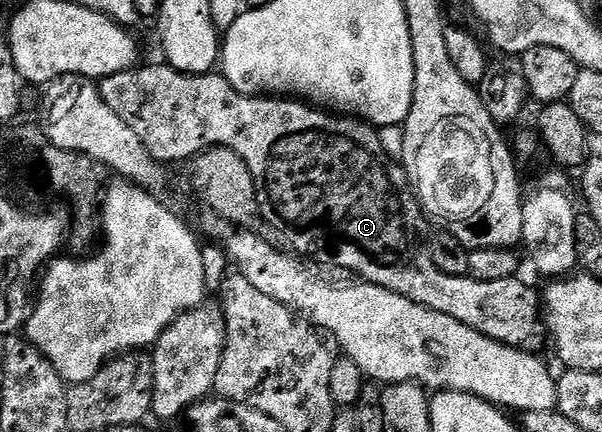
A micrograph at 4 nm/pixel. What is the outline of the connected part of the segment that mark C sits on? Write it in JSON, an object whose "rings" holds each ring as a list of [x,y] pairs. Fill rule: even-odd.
{"rings":[[[164,62],[143,64],[123,70],[119,74],[100,77],[99,87],[101,89],[101,97],[107,102],[107,106],[111,106],[111,110],[115,110],[115,114],[119,114],[119,118],[123,118],[123,122],[127,122],[127,126],[131,126],[131,130],[135,130],[135,134],[139,134],[139,142],[143,142],[143,146],[147,146],[147,150],[152,156],[161,161],[162,164],[172,166],[176,160],[192,161],[194,156],[197,156],[200,152],[207,151],[208,148],[219,147],[235,150],[235,154],[239,154],[239,158],[243,158],[243,162],[247,162],[247,166],[255,178],[260,215],[262,217],[265,215],[269,219],[270,226],[278,228],[293,243],[294,249],[292,248],[292,251],[294,253],[301,254],[301,251],[306,248],[311,255],[318,256],[319,259],[326,260],[329,264],[338,264],[339,267],[346,268],[349,272],[354,272],[357,275],[354,277],[360,278],[366,284],[374,284],[380,288],[386,288],[403,298],[411,298],[411,302],[427,306],[439,314],[447,314],[447,318],[455,318],[455,322],[463,322],[463,326],[471,326],[471,330],[479,330],[479,334],[483,334],[492,340],[497,340],[500,344],[506,344],[512,348],[518,348],[524,352],[534,354],[540,353],[542,351],[540,348],[544,344],[546,347],[547,329],[543,319],[543,296],[540,291],[536,292],[531,285],[524,284],[521,278],[517,276],[503,278],[499,282],[479,282],[478,280],[472,280],[470,276],[443,274],[443,270],[439,270],[439,266],[435,266],[435,262],[429,253],[427,231],[425,232],[426,213],[422,209],[420,200],[417,199],[416,191],[404,167],[394,157],[387,154],[376,127],[370,126],[357,118],[342,118],[340,115],[318,110],[308,103],[298,102],[293,98],[244,96],[239,94],[239,90],[235,90],[235,86],[231,86],[231,82],[227,82],[225,77],[220,74],[192,76],[186,72],[175,70],[171,65]]]}

